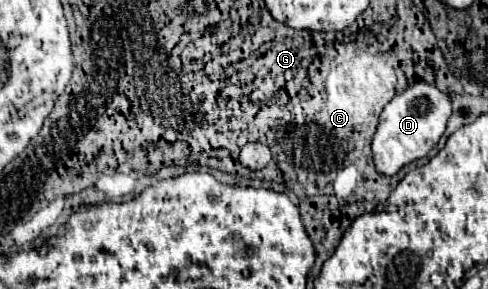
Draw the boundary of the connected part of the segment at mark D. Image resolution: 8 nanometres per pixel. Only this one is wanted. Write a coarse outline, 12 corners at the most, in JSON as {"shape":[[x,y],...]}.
{"shape":[[424,81],[384,107],[376,171],[394,177],[438,145],[452,105]]}

